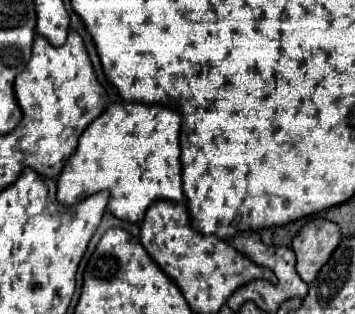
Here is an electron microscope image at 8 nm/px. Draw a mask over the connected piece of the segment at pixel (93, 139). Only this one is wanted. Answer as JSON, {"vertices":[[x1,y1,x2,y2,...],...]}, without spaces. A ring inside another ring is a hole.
{"vertices":[[119,102,105,108,105,112,87,126,81,134,79,144,71,158,65,162,65,168,57,180,57,200,65,206,77,204,83,198,109,190,109,212,127,222,141,222,147,206,155,200,185,202,181,188,181,148,179,148,179,130,181,114,177,110,165,108,161,104,137,104,137,102]]}

